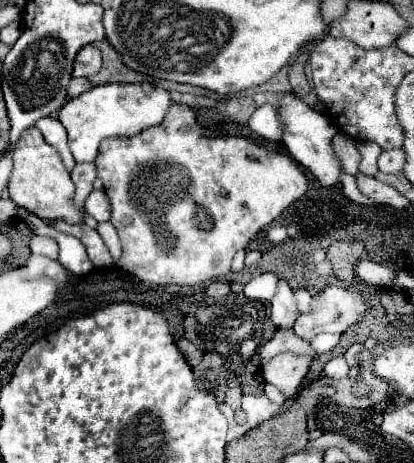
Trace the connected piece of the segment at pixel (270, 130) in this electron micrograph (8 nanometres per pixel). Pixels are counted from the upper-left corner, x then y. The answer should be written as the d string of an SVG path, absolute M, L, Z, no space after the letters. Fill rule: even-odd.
M261 105L255 109L255 113L249 117L249 129L269 141L281 139L281 121L277 117L277 111L273 105Z

